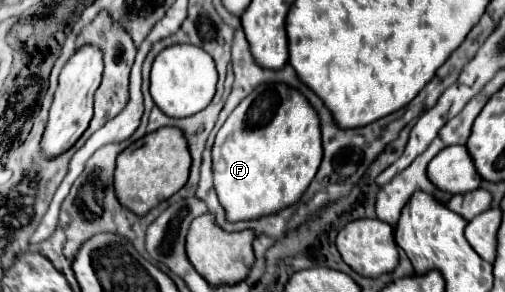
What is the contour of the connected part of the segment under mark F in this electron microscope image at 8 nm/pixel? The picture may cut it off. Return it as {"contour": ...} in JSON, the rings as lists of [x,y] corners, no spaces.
{"contour":[[[262,83],[230,113],[226,123],[220,127],[212,147],[212,169],[214,187],[220,203],[224,205],[230,221],[256,219],[272,215],[286,205],[294,205],[308,189],[322,161],[320,121],[318,113],[308,105],[306,97],[284,83]]]}

